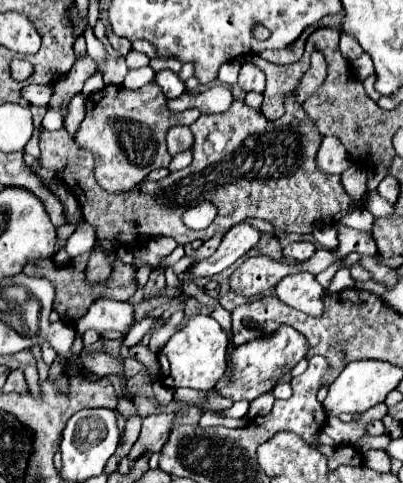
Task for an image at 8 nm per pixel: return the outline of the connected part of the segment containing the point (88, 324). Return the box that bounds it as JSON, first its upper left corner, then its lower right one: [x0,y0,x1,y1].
[76,298,134,334]

